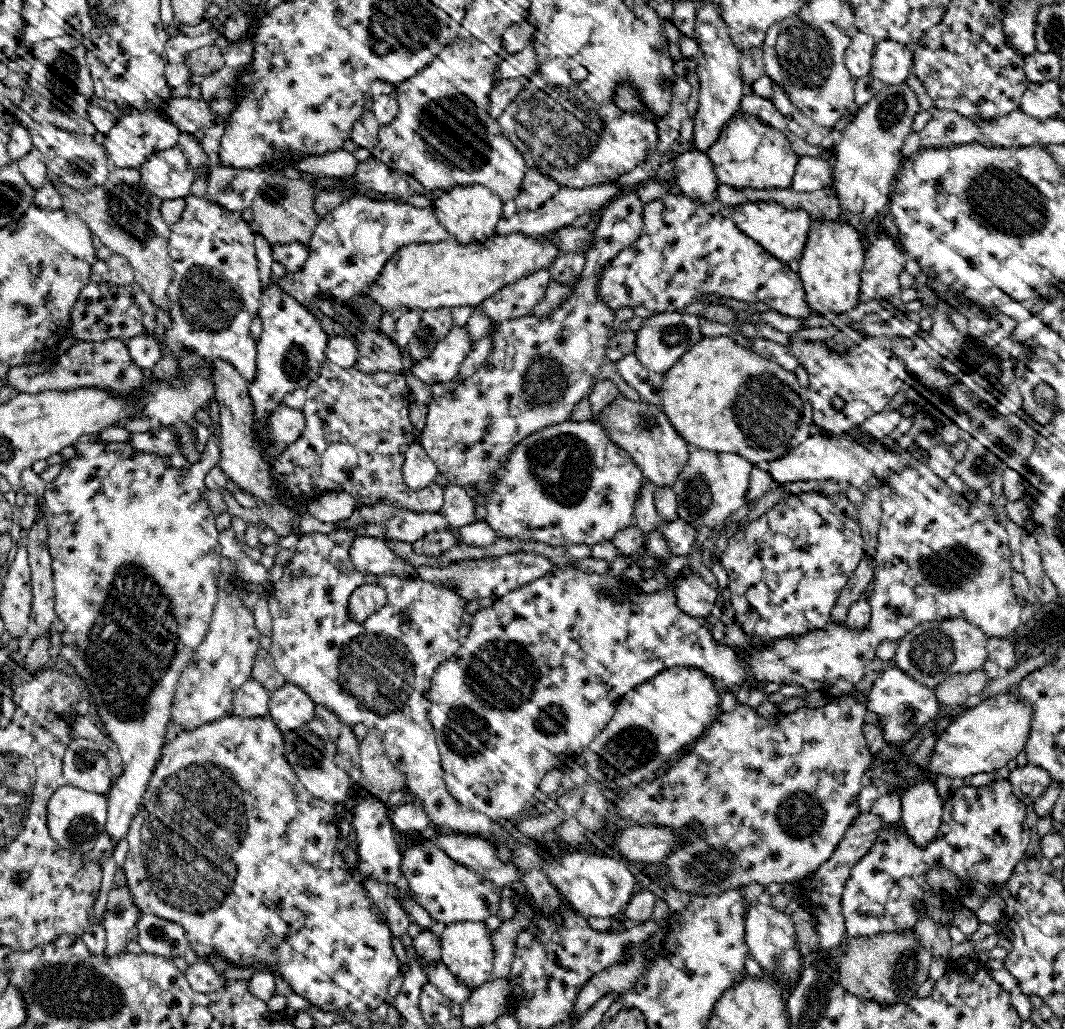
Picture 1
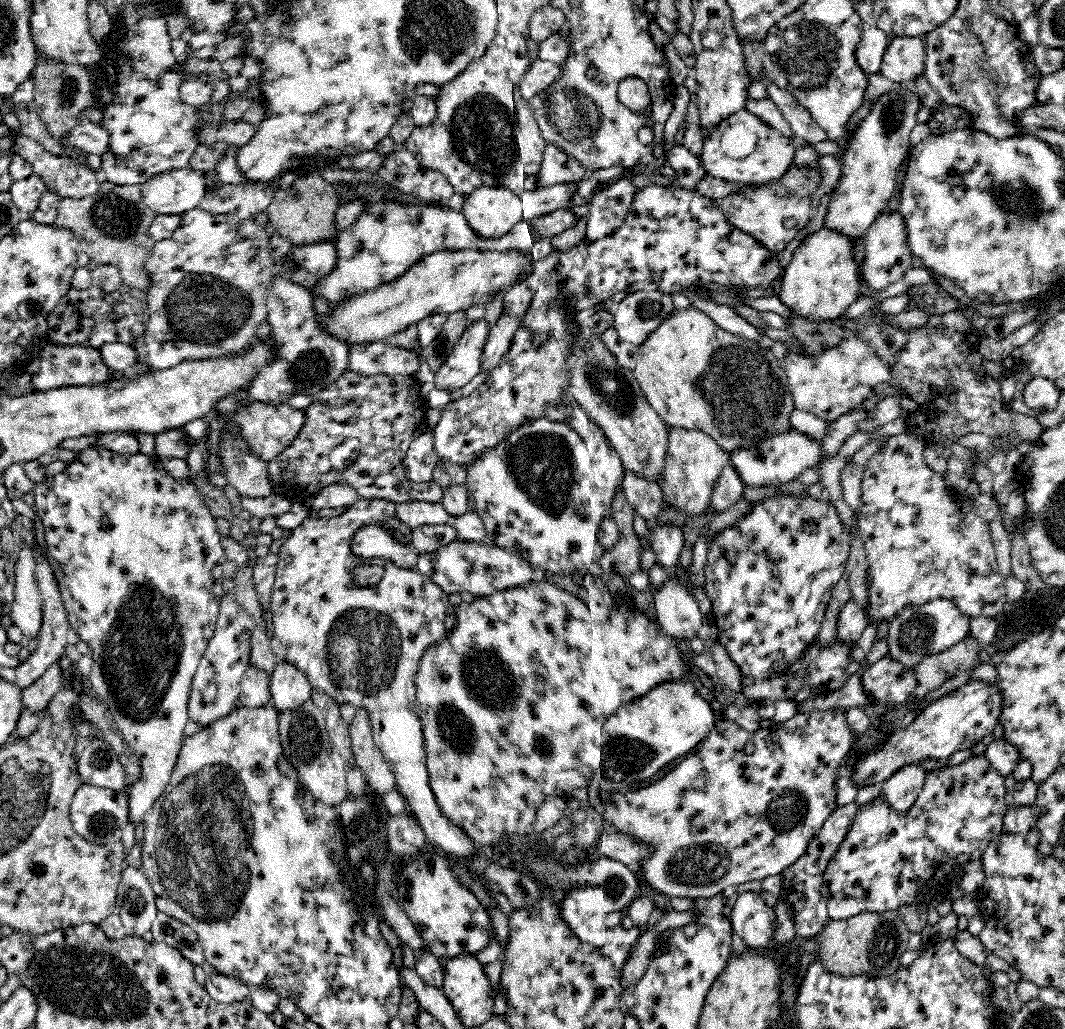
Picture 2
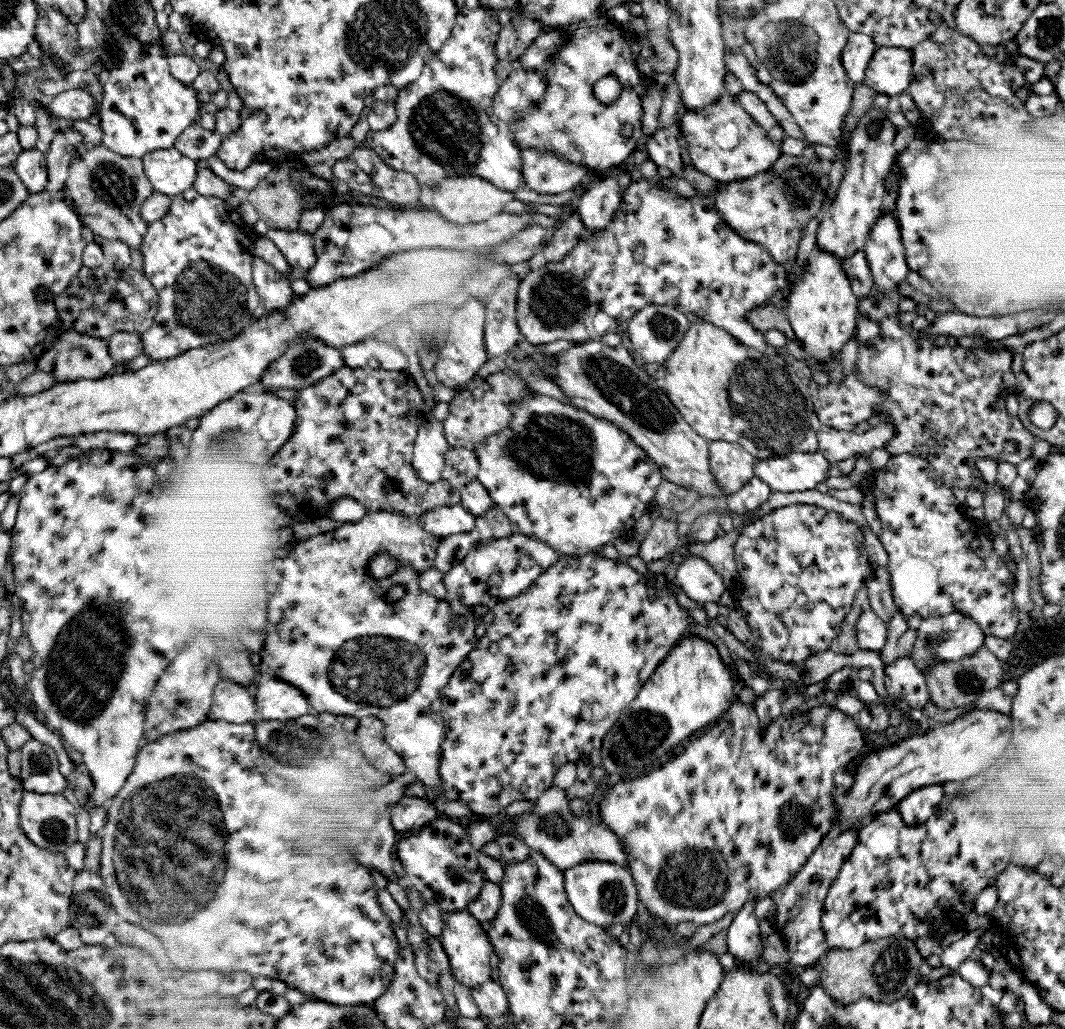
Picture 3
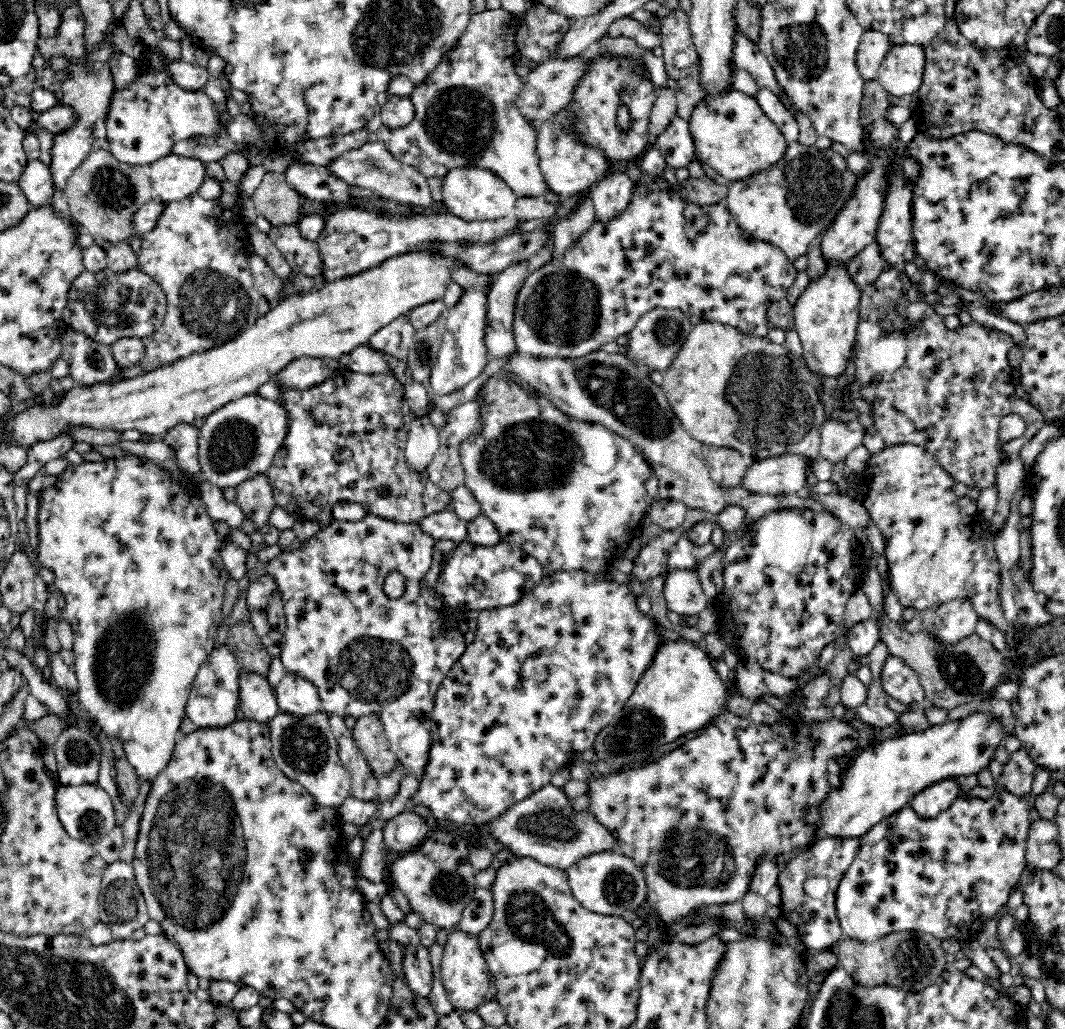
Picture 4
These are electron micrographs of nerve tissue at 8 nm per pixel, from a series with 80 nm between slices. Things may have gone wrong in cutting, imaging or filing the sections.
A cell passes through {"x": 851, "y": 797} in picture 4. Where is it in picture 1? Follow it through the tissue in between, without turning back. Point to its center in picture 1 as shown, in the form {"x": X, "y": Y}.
{"x": 983, "y": 739}

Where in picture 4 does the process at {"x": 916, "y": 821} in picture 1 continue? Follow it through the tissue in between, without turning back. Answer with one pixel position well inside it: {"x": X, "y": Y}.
{"x": 934, "y": 801}

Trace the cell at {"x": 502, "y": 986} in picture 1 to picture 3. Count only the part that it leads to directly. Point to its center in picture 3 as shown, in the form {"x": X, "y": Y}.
{"x": 492, "y": 1000}

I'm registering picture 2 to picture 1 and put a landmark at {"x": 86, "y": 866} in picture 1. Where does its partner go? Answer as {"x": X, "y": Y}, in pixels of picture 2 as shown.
{"x": 103, "y": 860}

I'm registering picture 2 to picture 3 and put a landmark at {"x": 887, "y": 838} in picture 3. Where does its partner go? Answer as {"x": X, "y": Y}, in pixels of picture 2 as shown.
{"x": 879, "y": 818}

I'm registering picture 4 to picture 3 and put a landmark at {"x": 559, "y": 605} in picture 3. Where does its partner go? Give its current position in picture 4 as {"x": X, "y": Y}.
{"x": 544, "y": 616}

